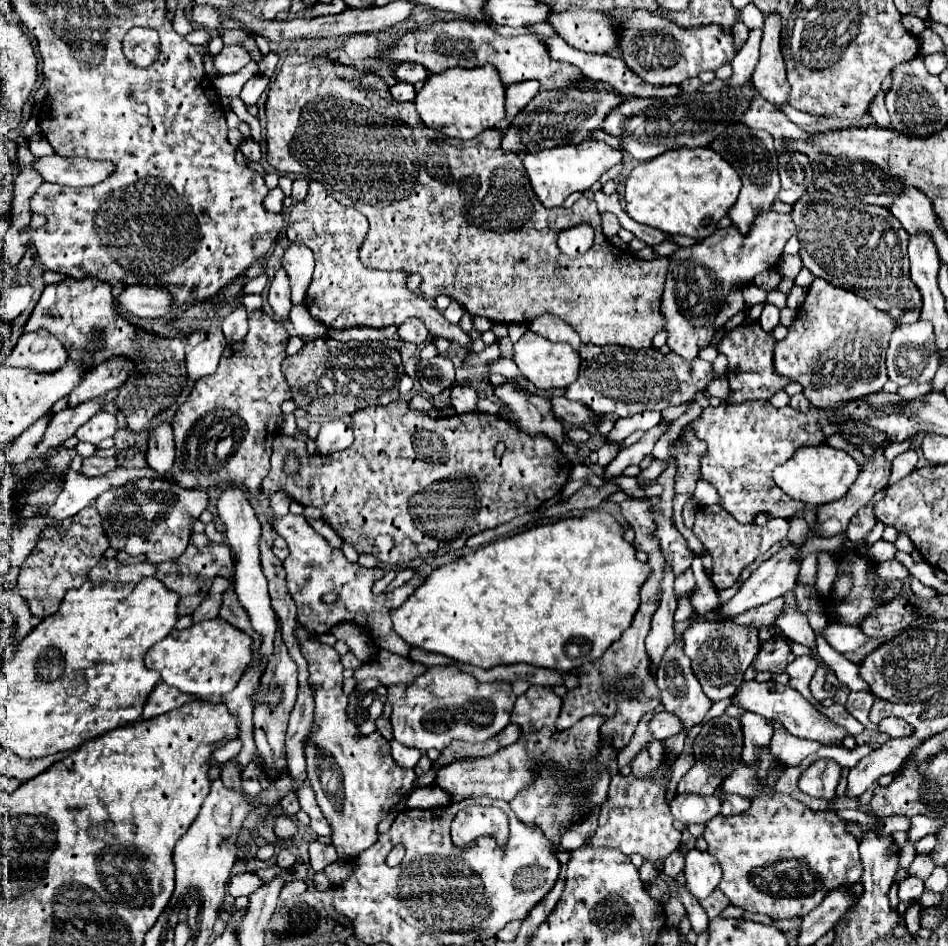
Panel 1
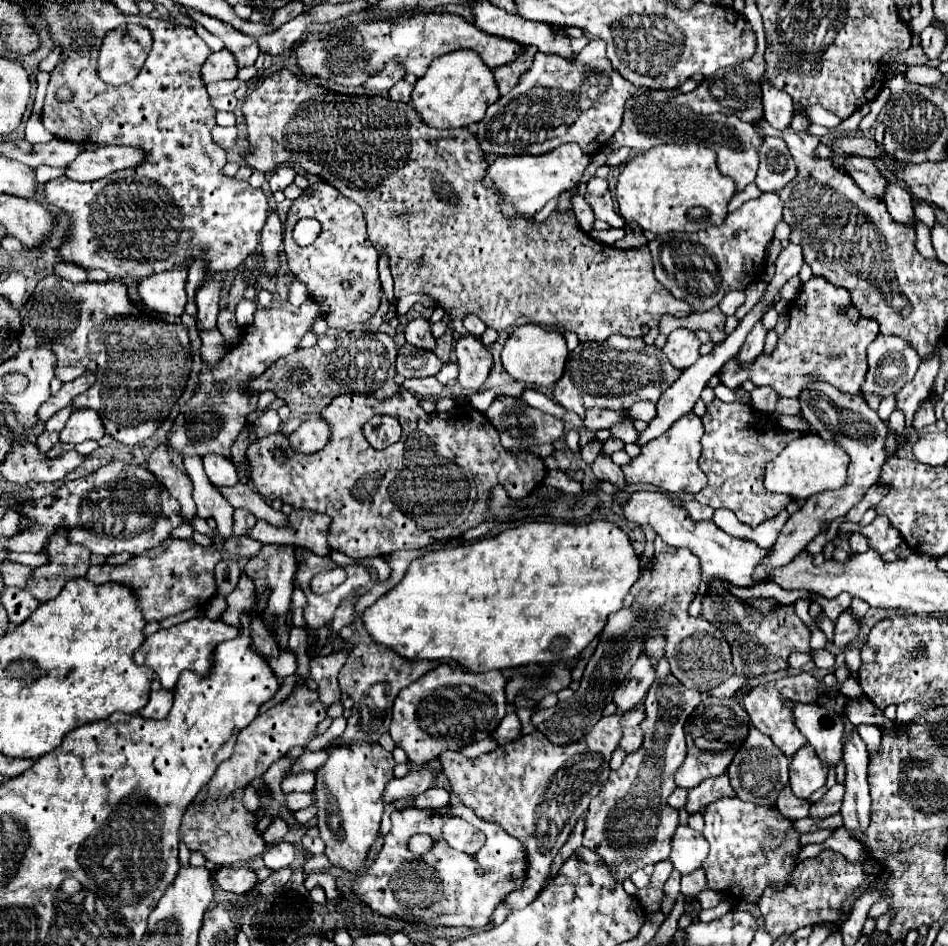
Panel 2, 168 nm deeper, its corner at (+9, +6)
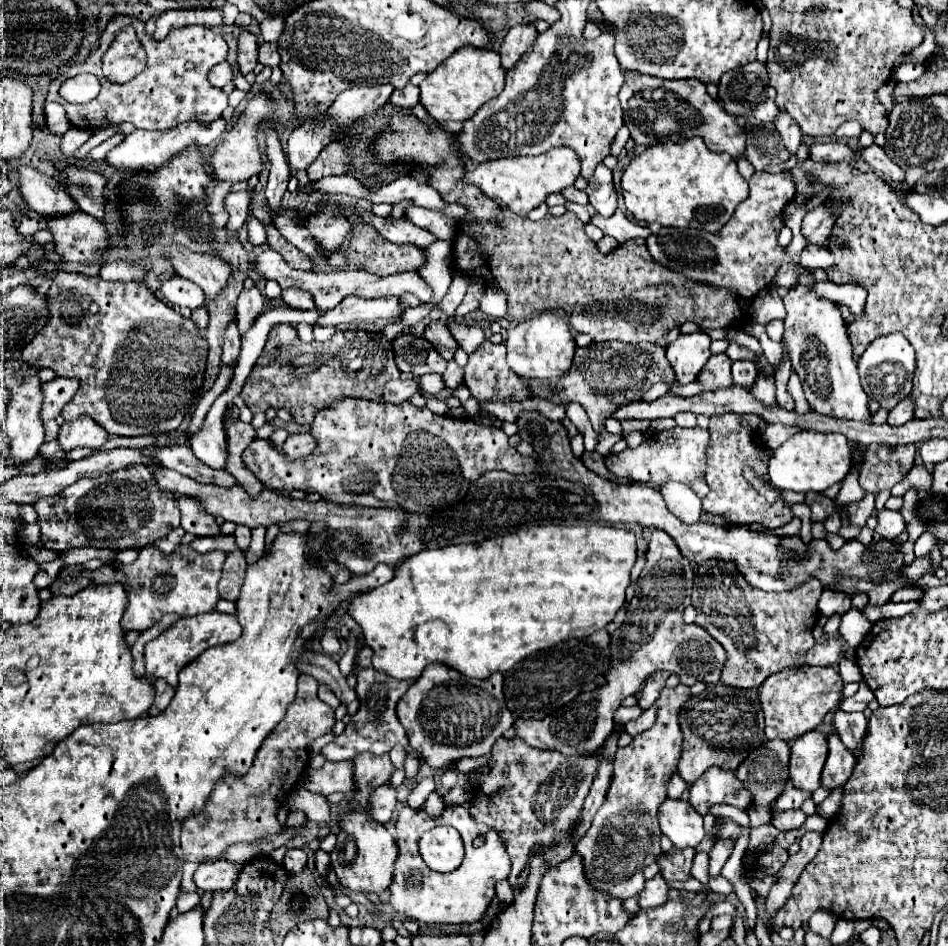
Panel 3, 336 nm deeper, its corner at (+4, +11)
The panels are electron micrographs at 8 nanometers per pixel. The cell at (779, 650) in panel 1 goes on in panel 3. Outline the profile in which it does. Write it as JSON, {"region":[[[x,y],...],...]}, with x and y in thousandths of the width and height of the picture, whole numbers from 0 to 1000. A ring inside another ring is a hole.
{"region":[[[747,592],[738,596],[730,638],[736,647],[734,660],[743,662],[768,689],[768,702],[762,721],[774,727],[800,727],[814,710],[823,706],[850,706],[850,691],[859,685],[857,664],[863,658],[863,632],[869,619],[854,613],[840,624],[806,626],[793,622],[774,596]]]}

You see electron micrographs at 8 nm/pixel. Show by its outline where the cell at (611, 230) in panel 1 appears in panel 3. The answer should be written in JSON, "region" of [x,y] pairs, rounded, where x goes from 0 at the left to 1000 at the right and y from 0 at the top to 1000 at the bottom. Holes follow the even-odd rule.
{"region":[[[597,199],[595,203],[595,209],[597,211],[601,211],[601,214],[608,214],[608,216],[614,216],[614,218],[618,218],[620,216],[620,207],[618,207],[618,203],[616,201],[610,201],[610,199]]]}

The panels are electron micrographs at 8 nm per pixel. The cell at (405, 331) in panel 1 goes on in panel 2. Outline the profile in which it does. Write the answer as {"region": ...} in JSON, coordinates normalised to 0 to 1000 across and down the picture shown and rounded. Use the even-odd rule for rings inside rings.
{"region":[[[440,335],[429,344],[427,358],[429,358],[429,363],[434,363],[438,367],[444,367],[444,369],[450,369],[450,371],[459,371],[459,356],[455,352],[455,344],[446,335]]]}

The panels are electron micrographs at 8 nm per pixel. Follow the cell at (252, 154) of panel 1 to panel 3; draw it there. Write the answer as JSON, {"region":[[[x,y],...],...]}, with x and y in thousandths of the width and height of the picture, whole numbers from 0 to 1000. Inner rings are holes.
{"region":[[[230,125],[222,131],[211,131],[211,129],[196,129],[179,137],[167,137],[167,140],[156,140],[156,137],[141,137],[137,144],[133,144],[122,156],[118,156],[112,163],[112,171],[122,178],[122,180],[148,180],[156,175],[169,175],[175,169],[179,169],[186,161],[190,161],[198,152],[211,152],[219,154],[226,148],[230,148],[238,140],[238,127]]]}

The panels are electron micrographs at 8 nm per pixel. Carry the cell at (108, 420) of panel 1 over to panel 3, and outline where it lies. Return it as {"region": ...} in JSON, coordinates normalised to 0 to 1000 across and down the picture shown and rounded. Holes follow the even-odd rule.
{"region":[[[84,440],[80,444],[68,446],[61,461],[61,467],[68,476],[76,476],[84,471],[93,471],[101,476],[112,465],[114,465],[114,457],[110,457],[110,452],[105,452],[105,448],[101,448],[95,440]]]}

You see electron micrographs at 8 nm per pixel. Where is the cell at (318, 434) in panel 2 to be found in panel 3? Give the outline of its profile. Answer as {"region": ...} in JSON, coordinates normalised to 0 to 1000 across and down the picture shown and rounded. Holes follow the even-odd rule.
{"region":[[[321,457],[321,459],[308,459],[304,461],[304,465],[300,467],[300,478],[308,484],[321,484],[325,480],[331,478],[333,474],[333,465],[327,457]]]}

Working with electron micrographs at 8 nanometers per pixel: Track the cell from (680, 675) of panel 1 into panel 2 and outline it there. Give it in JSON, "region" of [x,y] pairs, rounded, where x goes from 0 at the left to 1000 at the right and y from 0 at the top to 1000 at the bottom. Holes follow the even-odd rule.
{"region":[[[704,716],[695,726],[687,726],[678,743],[680,760],[676,771],[680,781],[676,790],[664,796],[651,815],[642,817],[636,834],[623,845],[615,893],[649,921],[651,931],[664,929],[672,919],[691,914],[708,902],[708,885],[716,872],[716,862],[704,851],[704,842],[714,832],[710,817],[723,804],[720,766],[737,741],[739,733],[735,728],[723,728],[712,716]]]}

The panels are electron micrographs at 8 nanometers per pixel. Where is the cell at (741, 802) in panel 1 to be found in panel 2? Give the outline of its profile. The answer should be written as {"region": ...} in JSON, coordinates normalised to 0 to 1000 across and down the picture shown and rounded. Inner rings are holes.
{"region":[[[763,817],[758,821],[748,821],[733,834],[727,834],[727,842],[723,849],[725,859],[735,859],[742,851],[748,851],[761,842],[773,842],[775,836],[769,830],[769,821]]]}

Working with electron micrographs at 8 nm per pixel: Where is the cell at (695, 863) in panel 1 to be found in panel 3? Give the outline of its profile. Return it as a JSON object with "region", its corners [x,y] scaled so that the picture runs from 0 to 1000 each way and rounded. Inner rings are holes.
{"region":[[[703,844],[696,852],[696,877],[717,899],[734,896],[745,884],[741,863],[726,848],[709,844]]]}

